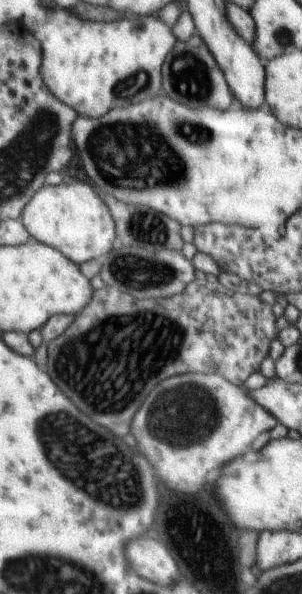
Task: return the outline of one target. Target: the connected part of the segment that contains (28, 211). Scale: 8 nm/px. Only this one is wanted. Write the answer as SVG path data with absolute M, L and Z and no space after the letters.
M78 181L68 185L63 182L55 186L44 185L24 206L20 219L30 236L56 248L76 264L104 259L117 234L108 205L104 205L90 185Z

